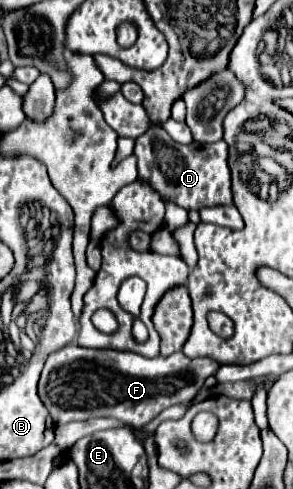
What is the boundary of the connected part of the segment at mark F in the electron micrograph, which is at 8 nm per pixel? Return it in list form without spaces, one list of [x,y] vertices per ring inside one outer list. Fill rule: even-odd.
[[[67,345],[45,361],[39,397],[57,425],[111,415],[141,429],[163,409],[191,401],[205,379],[215,375],[219,367],[215,359],[189,359],[181,351],[169,357],[147,359],[131,351],[87,351],[79,345]]]

